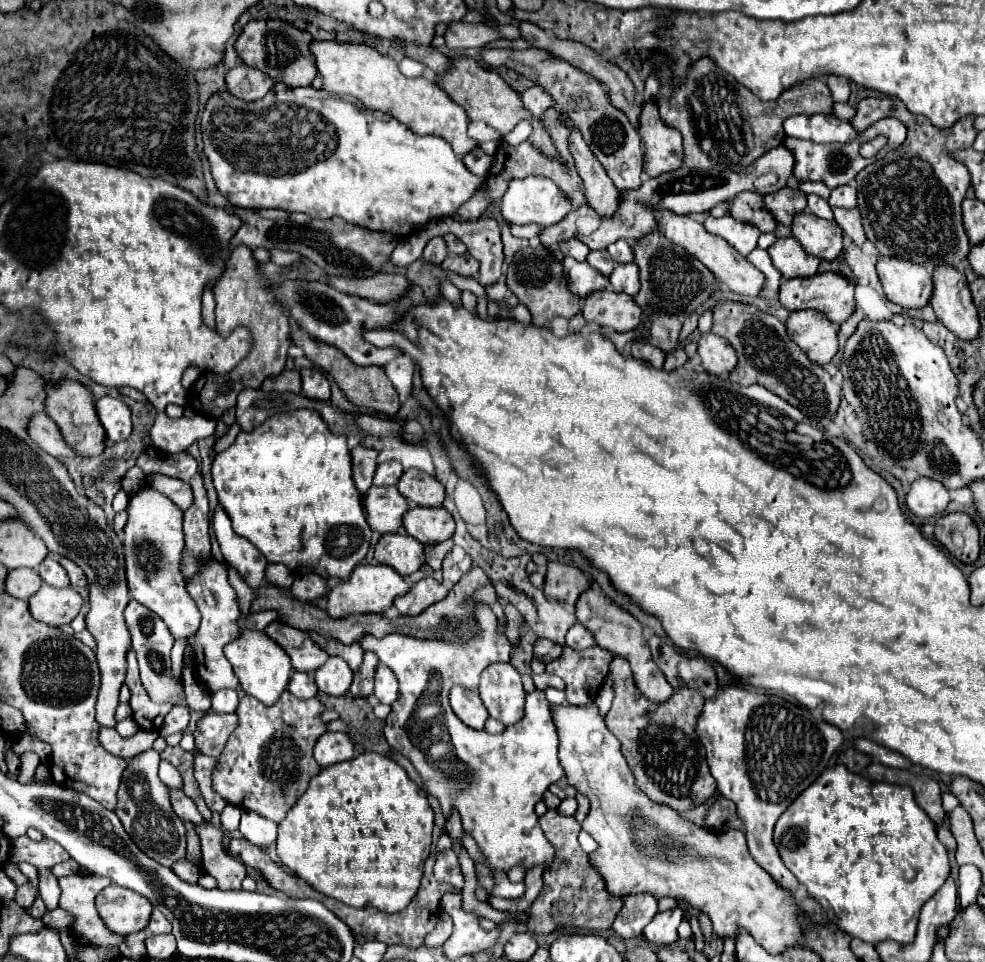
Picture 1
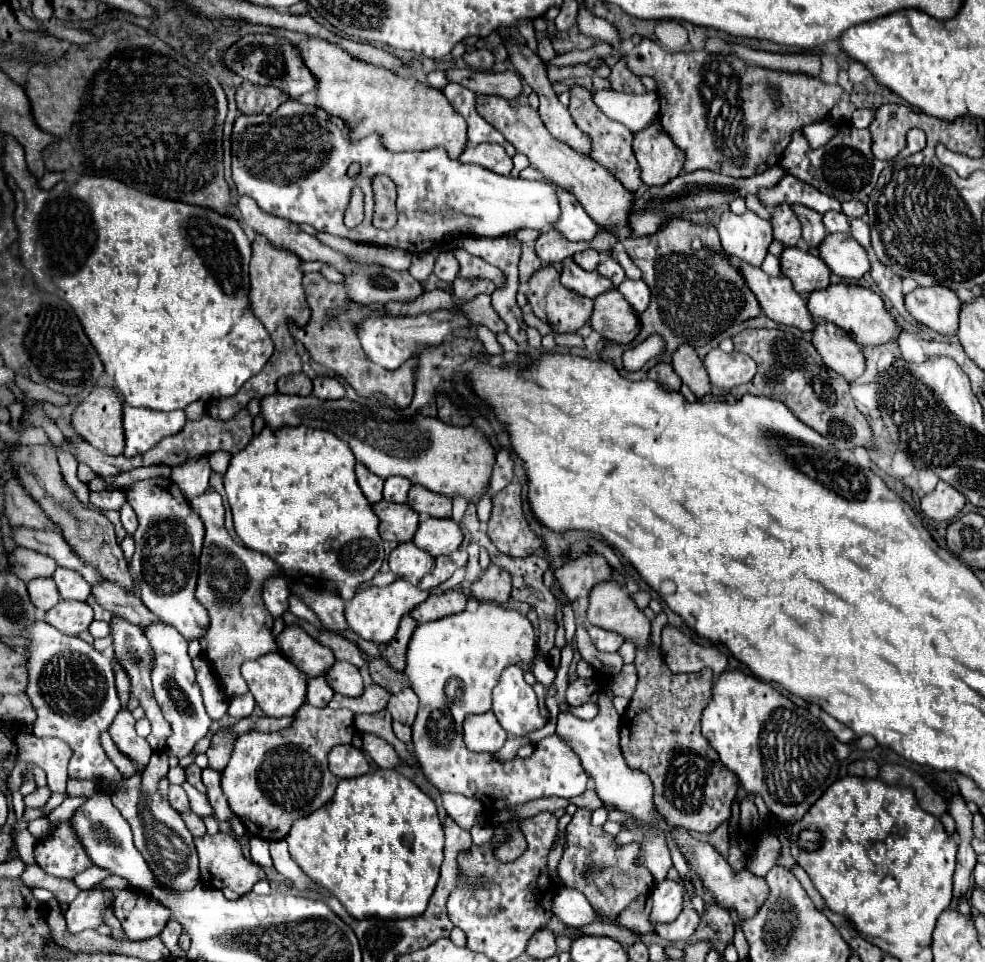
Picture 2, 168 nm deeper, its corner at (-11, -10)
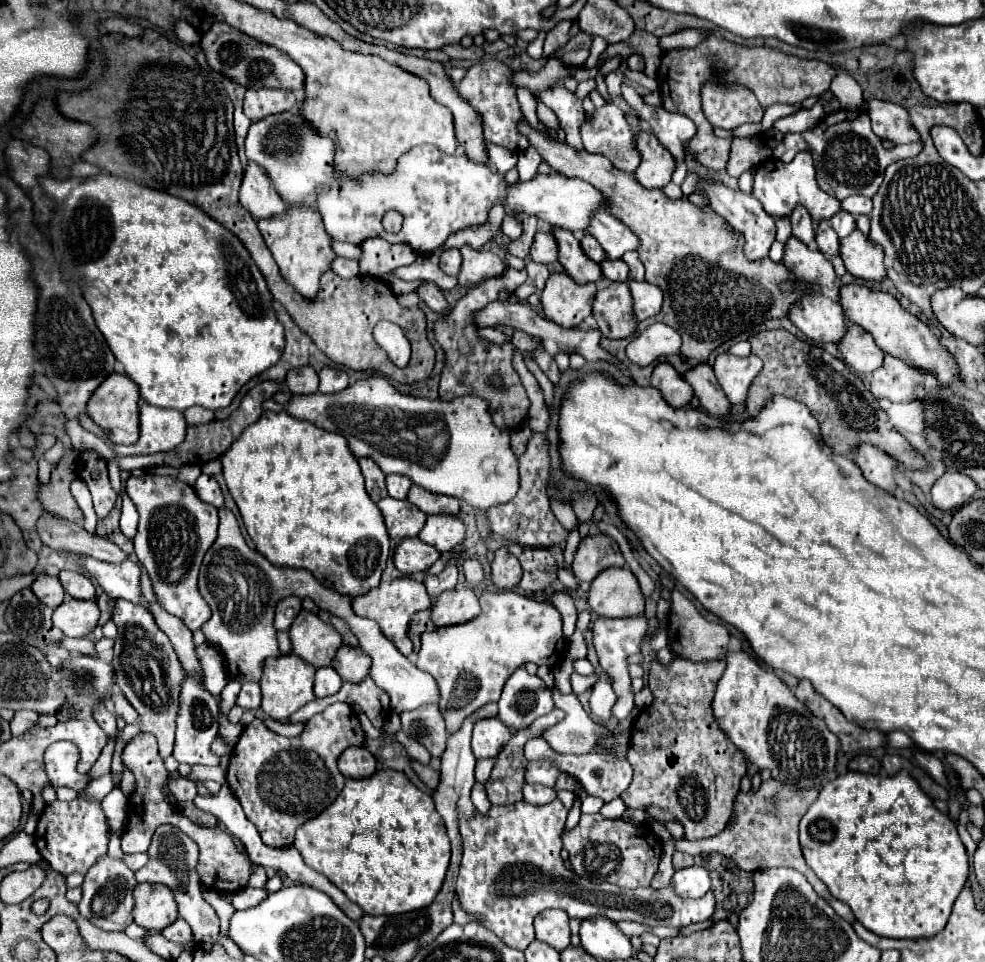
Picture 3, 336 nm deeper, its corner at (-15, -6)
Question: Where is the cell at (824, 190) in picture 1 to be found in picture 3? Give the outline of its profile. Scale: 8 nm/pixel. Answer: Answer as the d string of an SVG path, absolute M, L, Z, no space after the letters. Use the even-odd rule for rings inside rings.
M799 152L789 164L779 162L777 158L767 158L763 160L757 170L755 170L755 184L753 184L753 196L763 204L765 212L773 218L783 218L783 216L791 216L791 210L801 204L809 210L811 218L817 222L821 220L829 220L833 214L839 212L839 202L835 198L831 198L829 194L825 194L823 190L819 190L817 180L815 180L815 168L813 168L813 160L811 154L807 152Z

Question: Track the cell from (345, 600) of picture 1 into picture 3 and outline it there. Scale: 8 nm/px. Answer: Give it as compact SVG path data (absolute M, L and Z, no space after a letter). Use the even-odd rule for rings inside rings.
M401 576L401 578L393 578L387 582L381 582L379 588L371 590L369 594L363 594L359 598L353 600L353 610L357 616L361 618L371 618L375 622L379 622L383 634L399 648L401 654L411 656L413 652L413 642L409 640L407 632L409 632L409 624L411 624L411 616L419 610L427 610L431 606L431 600L425 592L423 582L409 578L409 576Z

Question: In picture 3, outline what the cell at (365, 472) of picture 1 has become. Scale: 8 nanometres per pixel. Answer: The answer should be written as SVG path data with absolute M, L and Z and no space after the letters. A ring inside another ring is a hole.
M359 458L359 466L361 466L361 472L365 476L367 494L371 496L371 500L379 502L381 498L385 498L387 496L385 474L379 470L379 466L371 458Z

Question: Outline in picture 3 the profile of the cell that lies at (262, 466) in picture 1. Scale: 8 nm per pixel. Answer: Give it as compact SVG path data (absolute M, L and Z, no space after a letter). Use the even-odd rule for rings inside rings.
M265 410L259 418L259 422L247 426L247 430L243 430L243 434L231 444L231 450L227 450L227 454L221 456L221 462L223 462L223 476L225 476L225 484L243 516L243 522L245 522L245 528L251 536L251 540L255 542L257 550L275 566L279 568L305 568L305 570L311 570L311 574L315 574L315 578L333 588L335 592L339 594L345 594L345 596L361 596L361 594L367 594L371 588L379 586L379 580L381 580L381 572L385 568L385 562L387 562L387 556L389 556L389 534L387 534L387 528L385 528L385 522L383 522L383 516L381 516L381 510L377 508L375 502L371 502L369 494L365 492L365 482L363 482L363 474L359 470L359 464L357 464L357 458L351 454L351 450L347 448L347 440L335 432L327 432L327 430L321 430L317 428L315 424L307 422L307 420L297 420L293 418L291 414L287 414L285 410L275 414L275 412L269 412Z

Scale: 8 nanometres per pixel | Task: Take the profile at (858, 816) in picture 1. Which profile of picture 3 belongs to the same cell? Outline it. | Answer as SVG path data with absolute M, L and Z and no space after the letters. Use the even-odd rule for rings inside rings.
M901 770L893 776L847 772L825 784L819 798L803 816L801 848L807 866L827 884L829 892L847 902L855 918L871 932L885 938L935 936L951 914L953 902L969 876L969 856L953 820L939 812L919 784Z

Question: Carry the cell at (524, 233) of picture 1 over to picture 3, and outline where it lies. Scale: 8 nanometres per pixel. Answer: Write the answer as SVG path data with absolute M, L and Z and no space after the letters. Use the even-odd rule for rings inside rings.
M503 218L503 224L501 224L501 232L509 238L509 240L517 240L521 236L521 224L515 220L515 218Z

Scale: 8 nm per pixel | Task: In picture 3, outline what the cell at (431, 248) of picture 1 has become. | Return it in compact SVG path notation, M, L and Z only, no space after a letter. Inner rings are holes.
M457 248L443 250L441 252L441 258L439 258L439 266L441 266L441 270L445 274L457 276L459 274L459 268L461 268L461 252Z

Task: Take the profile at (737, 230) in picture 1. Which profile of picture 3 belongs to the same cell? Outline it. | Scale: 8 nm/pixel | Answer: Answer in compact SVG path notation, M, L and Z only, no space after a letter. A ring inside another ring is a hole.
M695 172L687 174L685 182L681 184L681 190L683 190L685 196L689 196L691 190L703 190L703 192L707 194L709 204L713 206L713 210L715 210L719 216L723 216L725 222L727 222L733 230L745 234L745 256L747 256L749 260L761 260L761 258L765 258L765 256L769 254L769 248L771 248L771 244L775 242L775 218L771 218L771 216L763 210L761 202L759 202L753 194L743 194L741 190L733 190L733 188L721 184L721 182L713 182L711 178L699 176L699 174L695 174Z

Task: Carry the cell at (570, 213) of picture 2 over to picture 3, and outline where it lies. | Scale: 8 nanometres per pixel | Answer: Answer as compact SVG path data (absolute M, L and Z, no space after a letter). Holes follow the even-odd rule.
M597 212L591 220L587 234L595 236L609 258L623 258L625 252L639 248L639 238L631 234L631 230L619 222L613 214Z

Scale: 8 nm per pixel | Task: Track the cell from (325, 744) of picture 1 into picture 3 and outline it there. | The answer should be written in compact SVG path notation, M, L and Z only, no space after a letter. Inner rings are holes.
M351 746L341 754L339 770L345 778L369 778L377 770L377 760L363 746Z

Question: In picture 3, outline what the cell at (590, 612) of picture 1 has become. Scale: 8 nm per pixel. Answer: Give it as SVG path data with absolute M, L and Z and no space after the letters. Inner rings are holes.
M607 568L597 574L589 588L589 608L605 618L629 618L645 610L639 582L631 570Z

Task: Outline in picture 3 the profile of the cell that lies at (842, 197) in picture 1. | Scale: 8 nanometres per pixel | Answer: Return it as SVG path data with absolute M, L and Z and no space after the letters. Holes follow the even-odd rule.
M851 196L841 202L841 208L857 218L861 214L871 214L873 204L871 204L871 198L867 198L867 196Z

